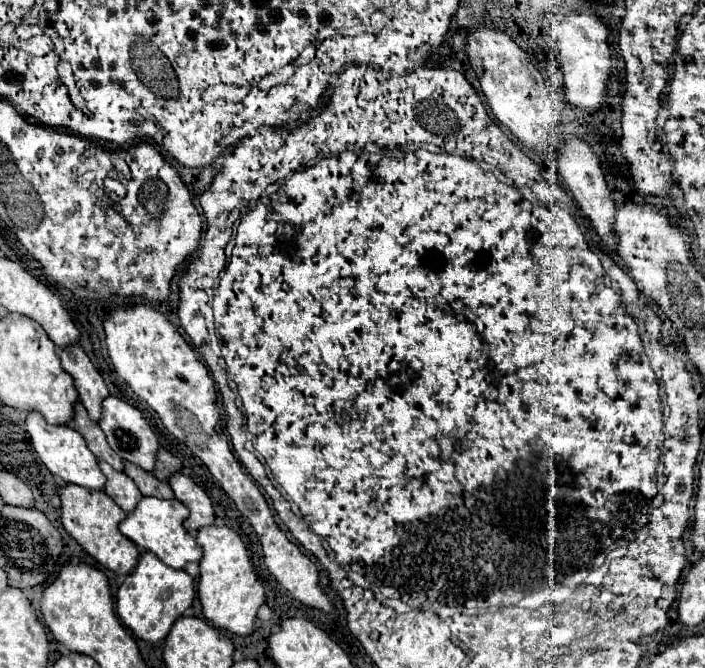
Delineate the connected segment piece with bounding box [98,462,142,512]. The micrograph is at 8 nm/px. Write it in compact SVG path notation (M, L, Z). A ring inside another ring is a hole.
M98 462L100 470L104 472L106 476L106 486L104 486L104 492L124 510L124 512L130 512L134 510L136 502L142 498L138 486L134 486L134 480L130 476L126 476L124 472L120 470L114 470L110 464L106 462Z

